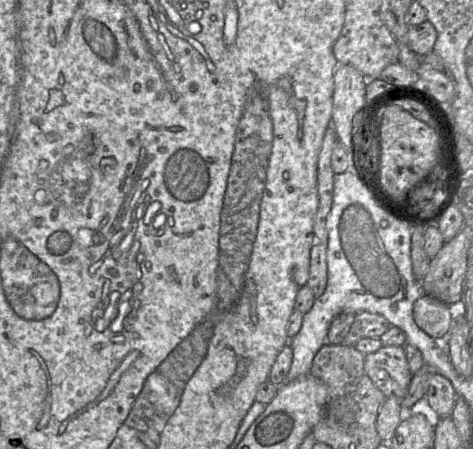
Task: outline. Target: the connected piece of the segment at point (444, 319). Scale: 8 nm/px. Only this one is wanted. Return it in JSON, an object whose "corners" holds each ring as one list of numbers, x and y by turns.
{"corners":[[427,294,418,298,413,306,417,326,434,339,447,339,456,307,451,307]]}

